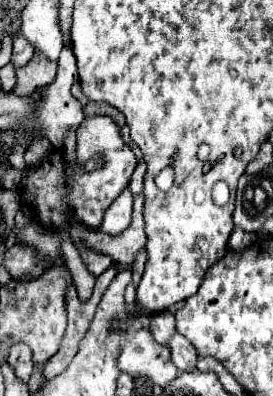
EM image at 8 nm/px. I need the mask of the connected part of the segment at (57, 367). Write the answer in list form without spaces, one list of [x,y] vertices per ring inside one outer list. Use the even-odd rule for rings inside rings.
[[[110,266],[104,274],[100,274],[96,278],[96,286],[94,286],[94,294],[88,302],[80,302],[76,296],[76,288],[68,288],[68,328],[66,334],[62,338],[62,346],[56,352],[56,356],[52,360],[48,360],[48,364],[44,366],[42,378],[56,378],[58,374],[62,374],[68,364],[72,362],[72,358],[78,352],[78,344],[84,338],[84,332],[88,332],[88,324],[94,318],[96,306],[100,302],[100,296],[104,294],[104,290],[108,288],[108,284],[112,282],[112,278],[116,276],[116,266]]]

